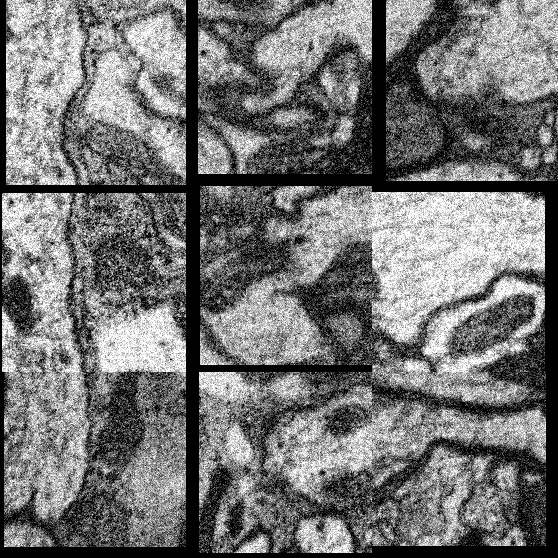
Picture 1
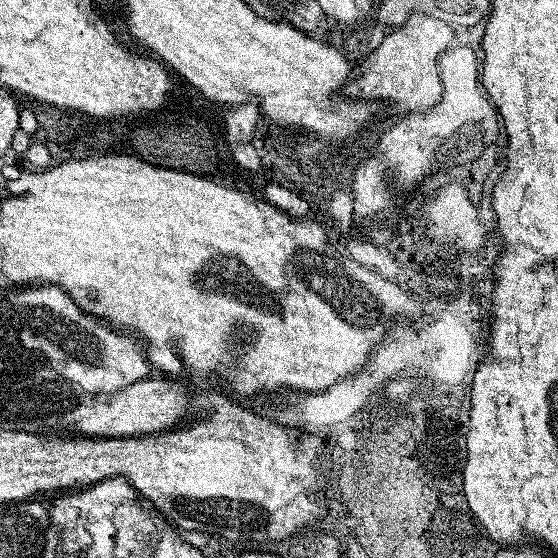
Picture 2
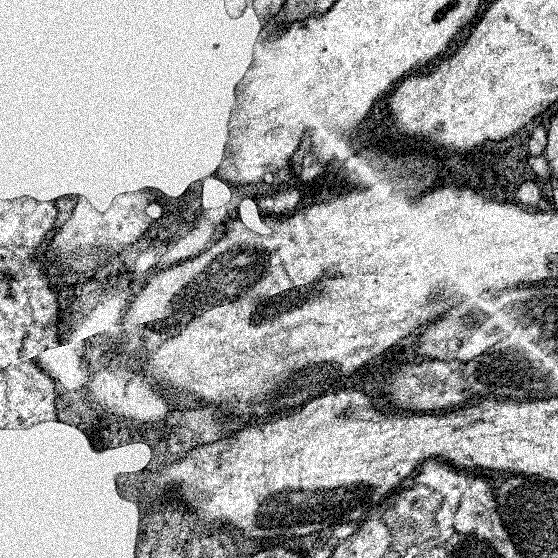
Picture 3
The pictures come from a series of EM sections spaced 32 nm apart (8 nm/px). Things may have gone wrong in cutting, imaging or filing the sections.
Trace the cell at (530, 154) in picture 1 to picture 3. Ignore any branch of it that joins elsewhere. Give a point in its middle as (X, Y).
(527, 195)

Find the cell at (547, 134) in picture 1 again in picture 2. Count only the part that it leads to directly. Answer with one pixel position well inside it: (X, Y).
(28, 125)

